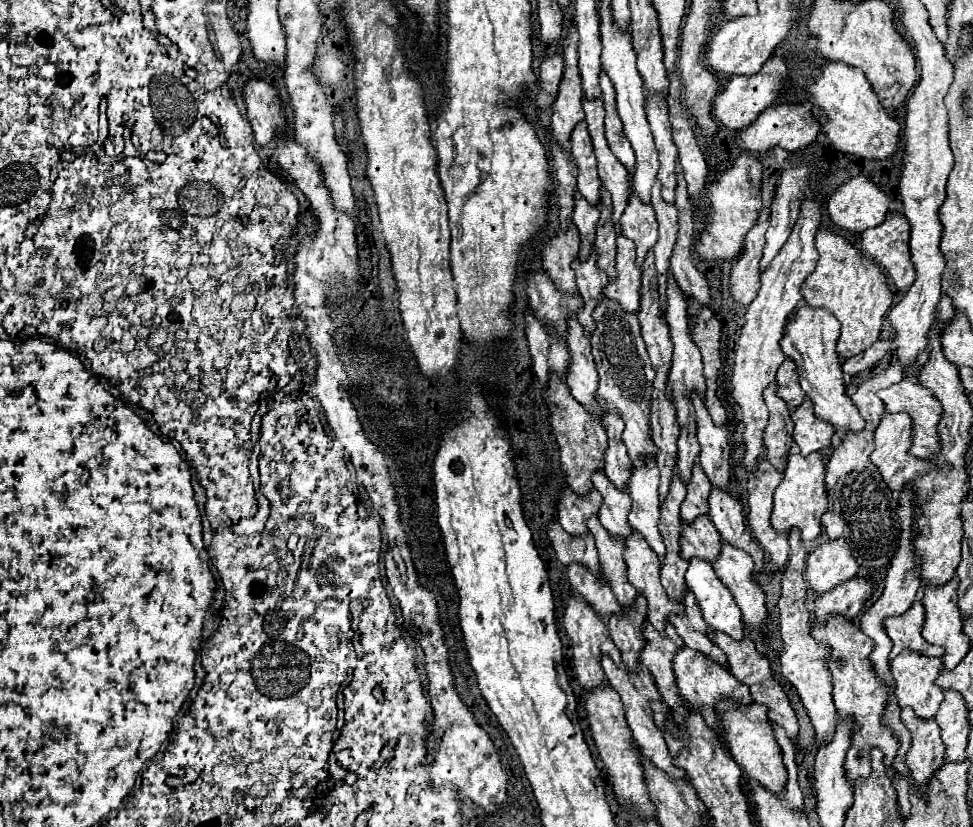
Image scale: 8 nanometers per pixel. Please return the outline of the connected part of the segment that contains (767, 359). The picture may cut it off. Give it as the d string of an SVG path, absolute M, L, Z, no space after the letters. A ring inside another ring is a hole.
M806 200L802 204L798 222L792 228L792 234L788 242L782 246L778 256L770 262L770 266L762 274L762 286L758 290L758 296L746 310L746 324L738 340L738 350L736 350L736 364L732 372L732 386L734 386L734 400L742 406L742 422L746 426L744 430L744 442L746 442L746 454L744 454L744 464L748 470L754 470L756 458L762 452L762 430L768 418L766 404L762 400L762 390L776 380L776 370L784 362L784 352L780 350L780 340L782 332L786 326L786 320L790 312L798 306L802 300L800 296L800 286L804 278L812 272L816 266L816 248L814 248L814 234L820 228L820 210L822 202L820 200Z

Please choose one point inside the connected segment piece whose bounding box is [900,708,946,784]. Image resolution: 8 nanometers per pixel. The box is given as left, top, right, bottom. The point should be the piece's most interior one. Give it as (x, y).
(926, 754)

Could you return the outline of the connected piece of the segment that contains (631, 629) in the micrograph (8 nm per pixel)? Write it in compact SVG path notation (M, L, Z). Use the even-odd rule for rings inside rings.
M638 594L638 598L636 598L636 610L624 614L622 618L612 616L608 620L610 636L612 636L614 644L622 652L624 666L628 670L632 670L632 672L636 672L636 668L642 664L640 654L642 654L642 648L646 646L644 644L646 642L646 638L644 638L646 612L648 612L648 604L646 604L644 596Z

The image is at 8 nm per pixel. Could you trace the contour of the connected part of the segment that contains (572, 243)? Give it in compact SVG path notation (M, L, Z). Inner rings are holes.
M574 224L568 226L568 232L560 232L542 252L544 268L554 284L566 294L578 294L576 274L572 262L580 258L580 234Z

